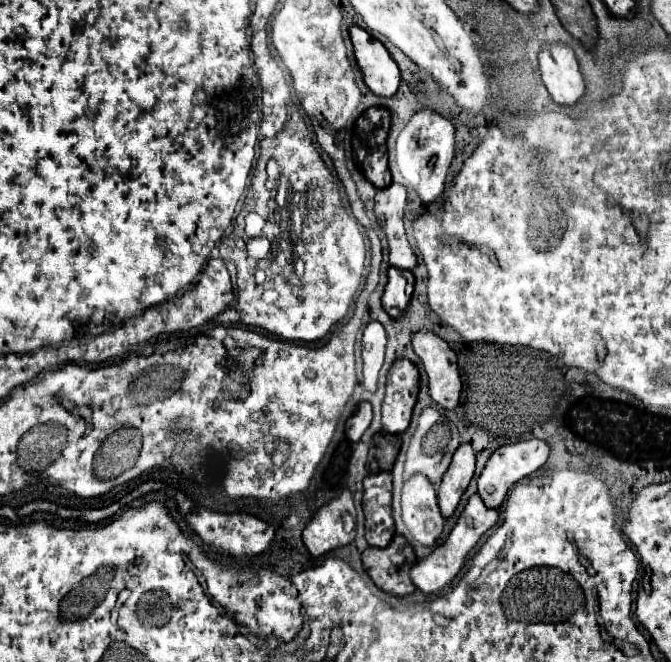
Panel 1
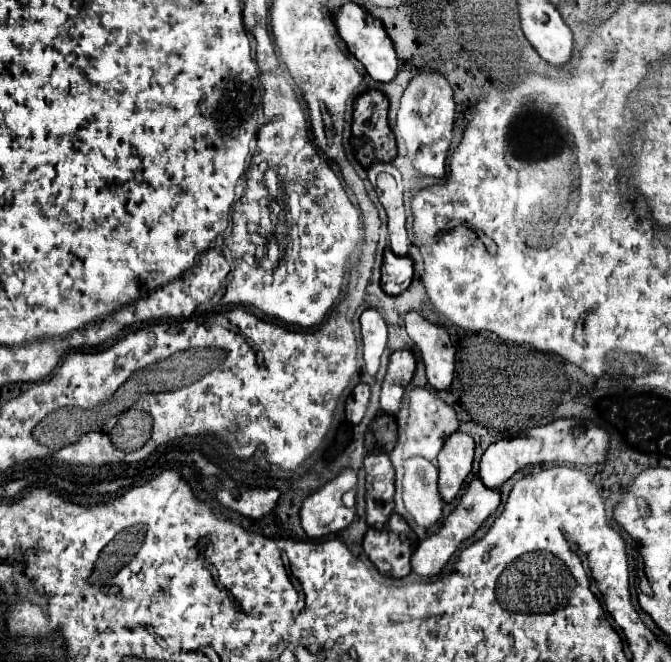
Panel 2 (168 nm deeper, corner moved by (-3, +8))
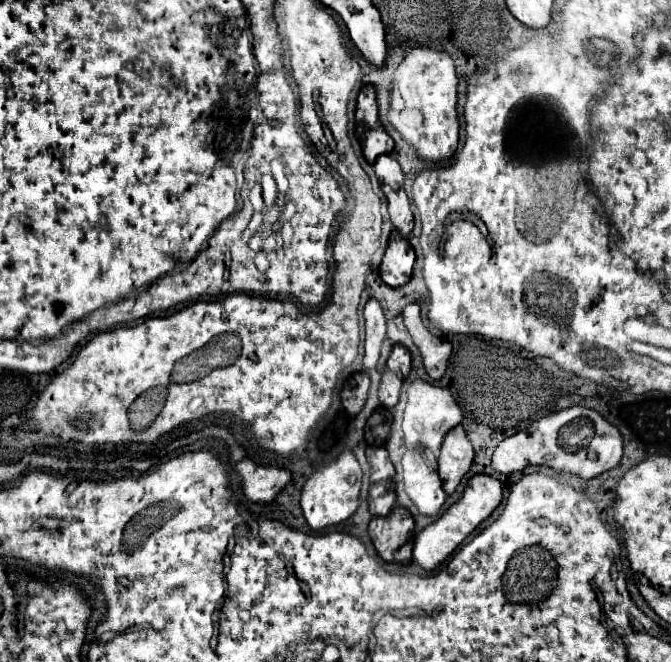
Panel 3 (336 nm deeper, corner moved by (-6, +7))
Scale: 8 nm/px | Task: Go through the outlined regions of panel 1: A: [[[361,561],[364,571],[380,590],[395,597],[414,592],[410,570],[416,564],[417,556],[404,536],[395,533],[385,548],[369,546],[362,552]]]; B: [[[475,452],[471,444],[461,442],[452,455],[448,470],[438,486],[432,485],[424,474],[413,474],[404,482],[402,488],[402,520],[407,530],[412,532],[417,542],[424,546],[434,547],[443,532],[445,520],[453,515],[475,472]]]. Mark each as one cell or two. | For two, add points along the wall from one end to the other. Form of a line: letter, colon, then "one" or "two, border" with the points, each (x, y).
A: one
B: two, border (436, 486), (437, 503), (441, 515), (445, 519)

